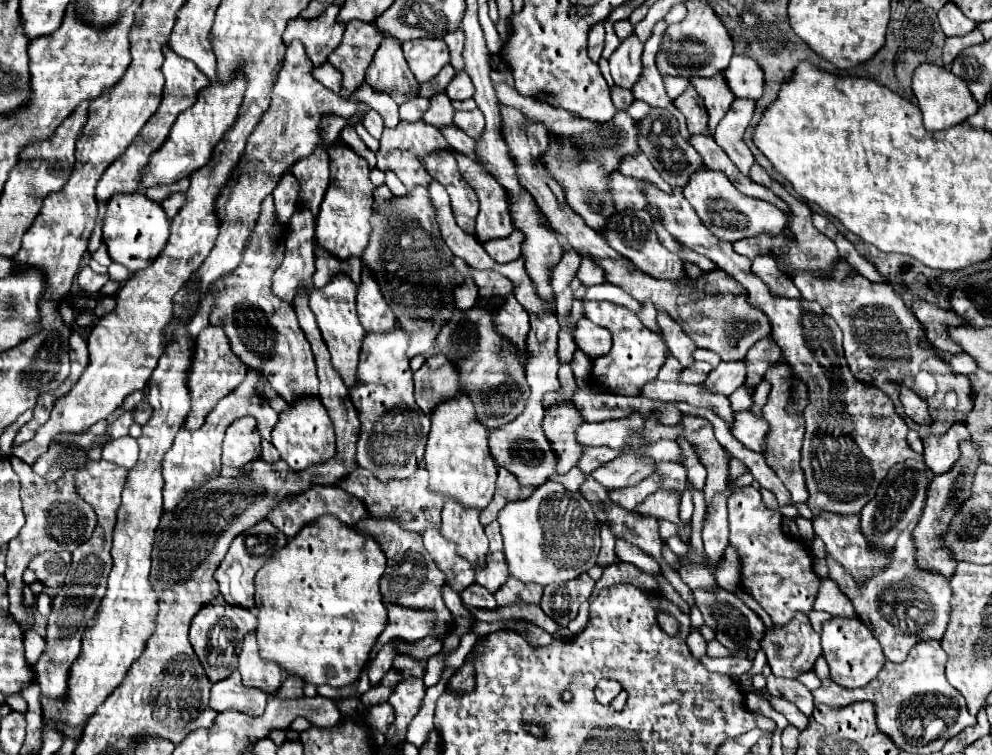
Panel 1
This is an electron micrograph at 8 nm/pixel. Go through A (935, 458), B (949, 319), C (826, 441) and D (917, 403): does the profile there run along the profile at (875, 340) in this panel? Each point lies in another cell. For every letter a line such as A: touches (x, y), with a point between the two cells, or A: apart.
A: touches (945, 432)
B: touches (919, 323)
C: touches (835, 323)
D: touches (923, 399)

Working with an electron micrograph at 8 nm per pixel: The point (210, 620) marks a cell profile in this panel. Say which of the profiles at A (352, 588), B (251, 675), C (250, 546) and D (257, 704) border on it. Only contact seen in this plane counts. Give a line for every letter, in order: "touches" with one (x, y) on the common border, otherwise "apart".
A: touches (256, 621)
B: touches (240, 647)
C: touches (235, 605)
D: touches (223, 678)

